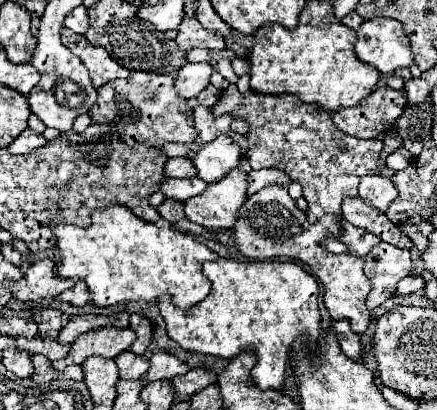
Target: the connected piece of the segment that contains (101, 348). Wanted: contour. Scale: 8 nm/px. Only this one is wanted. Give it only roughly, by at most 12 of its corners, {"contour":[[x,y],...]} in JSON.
{"contour":[[102,327],[80,335],[52,365],[64,371],[92,355],[114,359],[136,339],[130,327]]}

